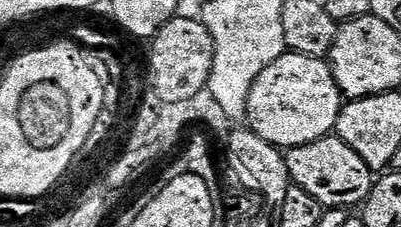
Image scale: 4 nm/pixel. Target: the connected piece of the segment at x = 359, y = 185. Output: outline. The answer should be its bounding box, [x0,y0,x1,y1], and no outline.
[285,137,377,209]

